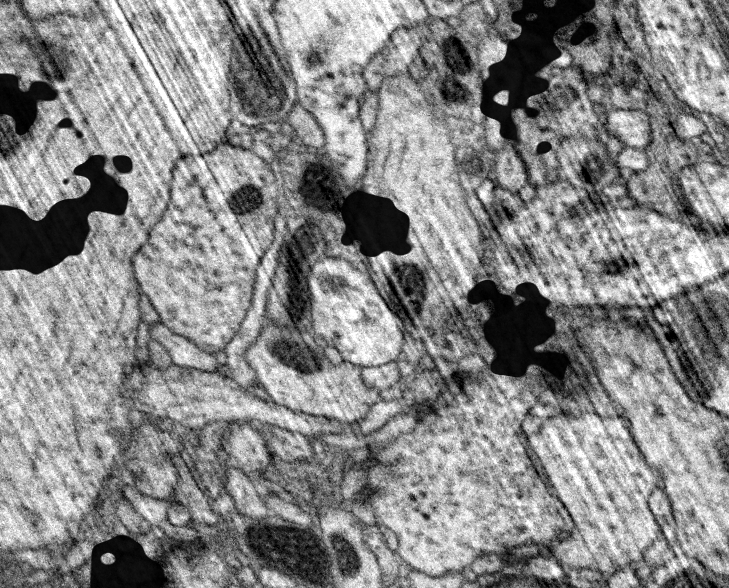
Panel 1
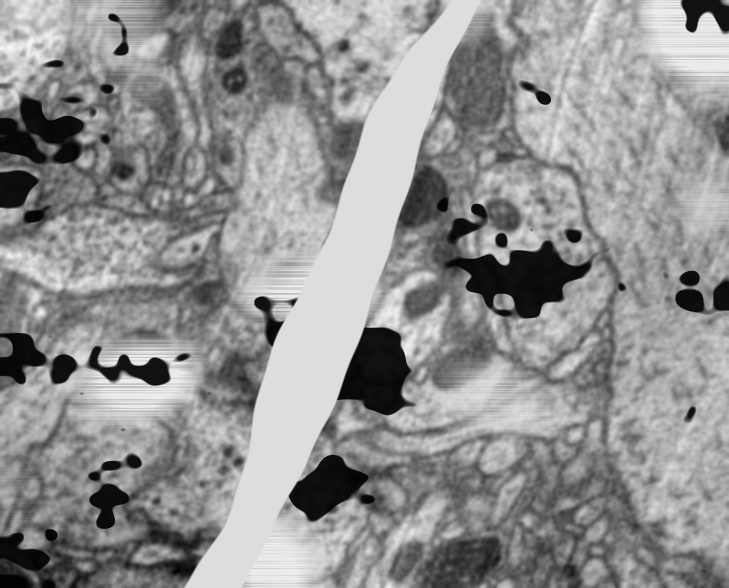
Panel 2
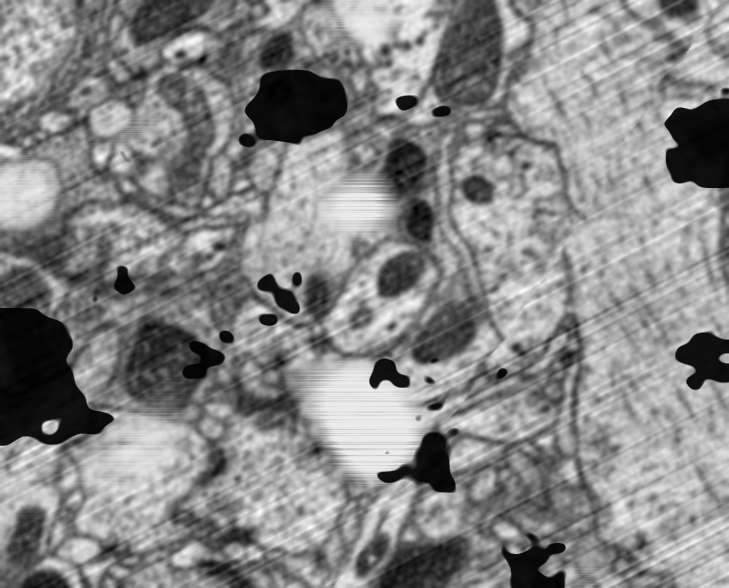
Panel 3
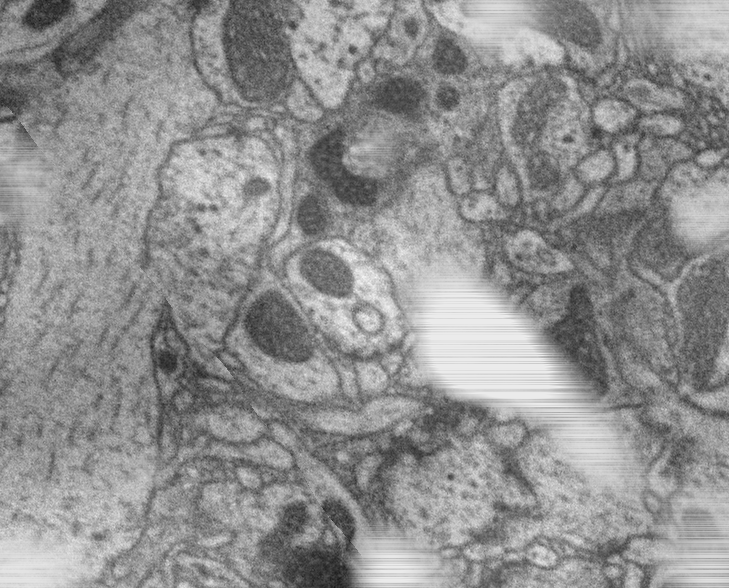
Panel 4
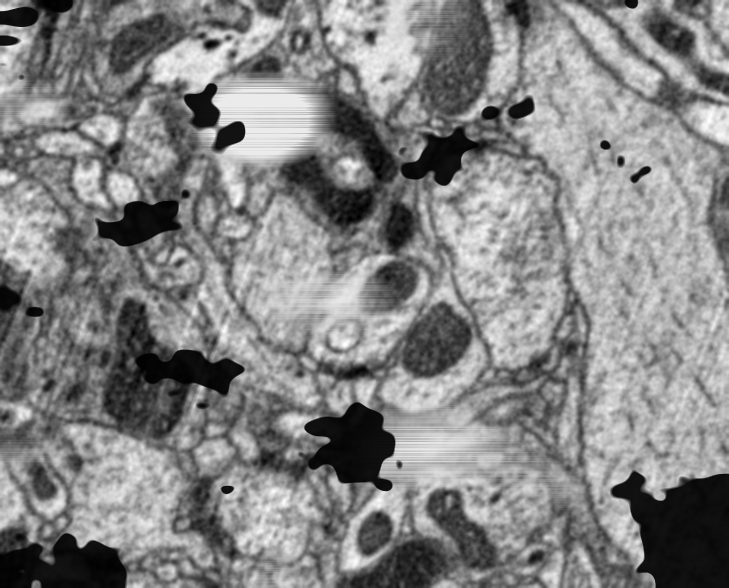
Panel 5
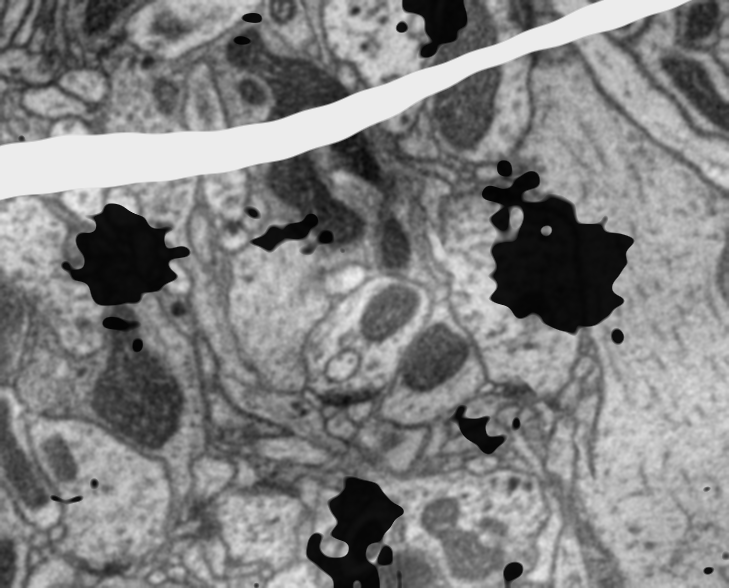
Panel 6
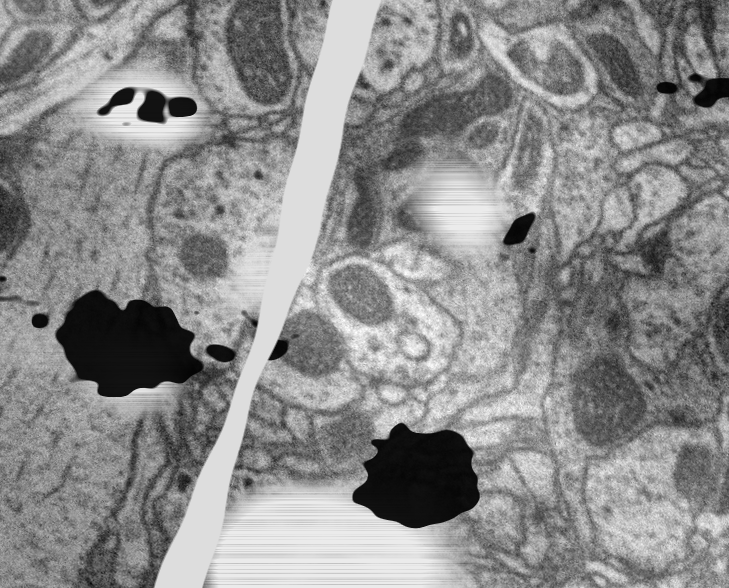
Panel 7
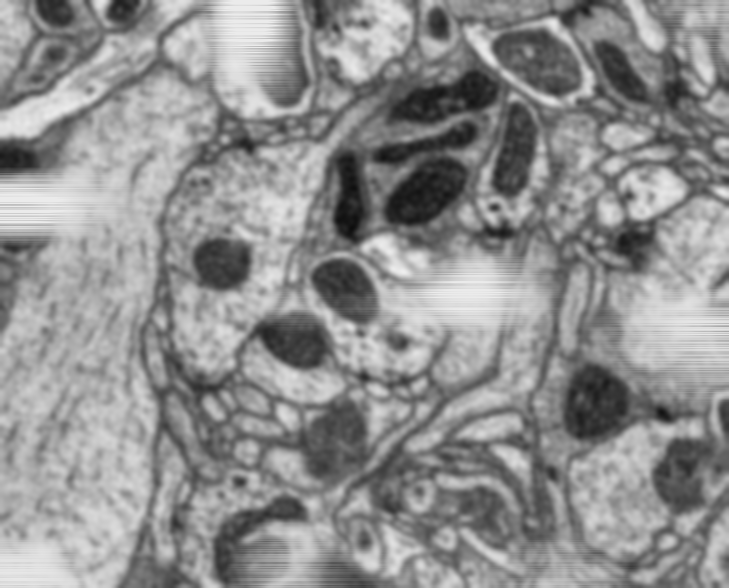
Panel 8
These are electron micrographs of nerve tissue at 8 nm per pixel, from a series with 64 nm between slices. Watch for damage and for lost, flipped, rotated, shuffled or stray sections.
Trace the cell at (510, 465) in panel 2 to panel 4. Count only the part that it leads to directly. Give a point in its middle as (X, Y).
(265, 451)

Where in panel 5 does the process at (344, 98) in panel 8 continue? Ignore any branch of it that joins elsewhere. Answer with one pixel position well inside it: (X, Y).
(412, 112)

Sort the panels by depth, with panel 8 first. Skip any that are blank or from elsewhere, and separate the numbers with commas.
8, 7, 6, 5, 4, 3, 2, 1

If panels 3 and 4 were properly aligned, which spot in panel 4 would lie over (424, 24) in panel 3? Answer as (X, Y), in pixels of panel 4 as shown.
(300, 23)

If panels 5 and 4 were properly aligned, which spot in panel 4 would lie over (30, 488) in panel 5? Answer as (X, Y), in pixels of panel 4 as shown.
(685, 474)

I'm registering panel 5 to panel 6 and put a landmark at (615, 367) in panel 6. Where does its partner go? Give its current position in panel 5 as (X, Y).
(598, 323)

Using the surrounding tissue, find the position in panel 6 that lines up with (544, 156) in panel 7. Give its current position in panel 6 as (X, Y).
(185, 115)

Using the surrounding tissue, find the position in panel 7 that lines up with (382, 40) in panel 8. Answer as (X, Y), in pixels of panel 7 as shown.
(407, 48)

